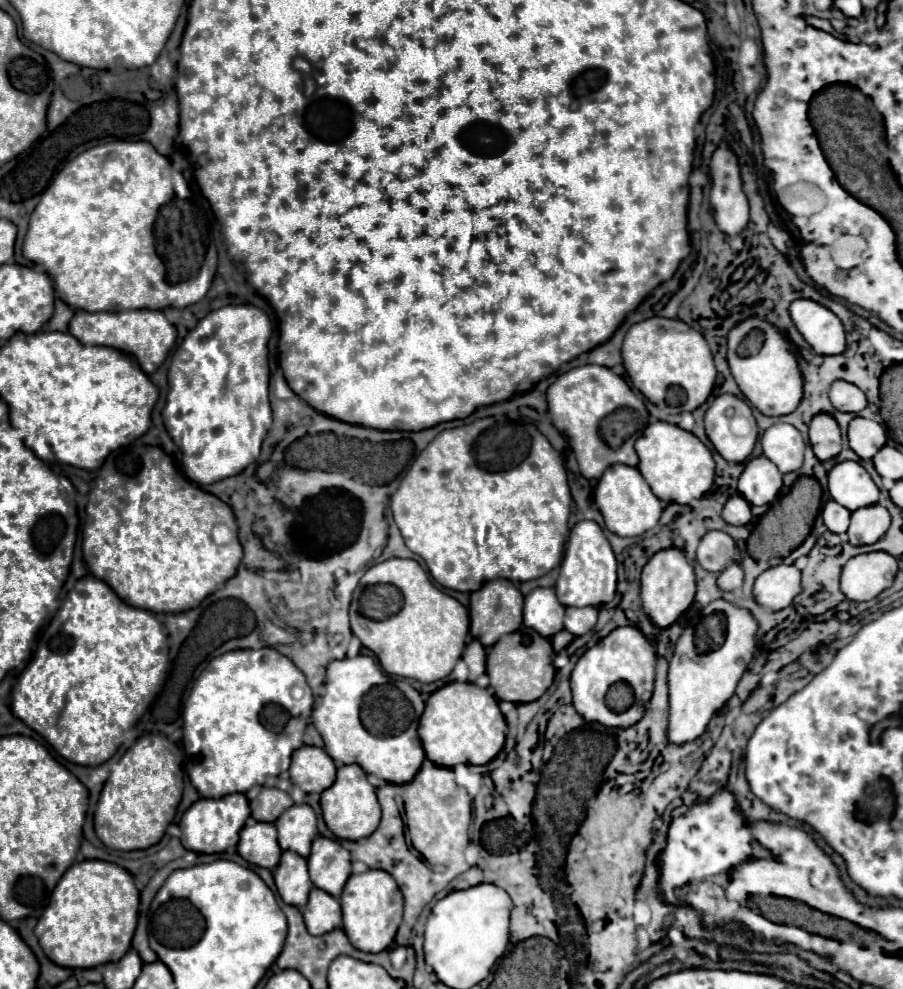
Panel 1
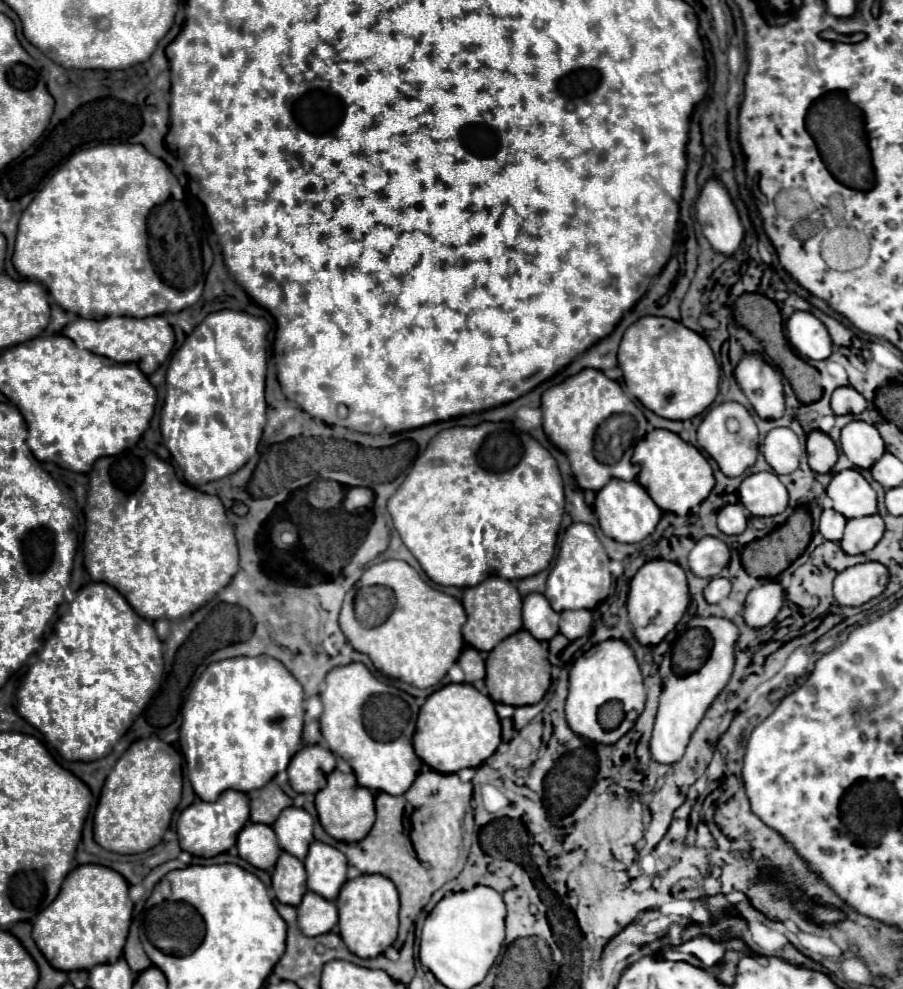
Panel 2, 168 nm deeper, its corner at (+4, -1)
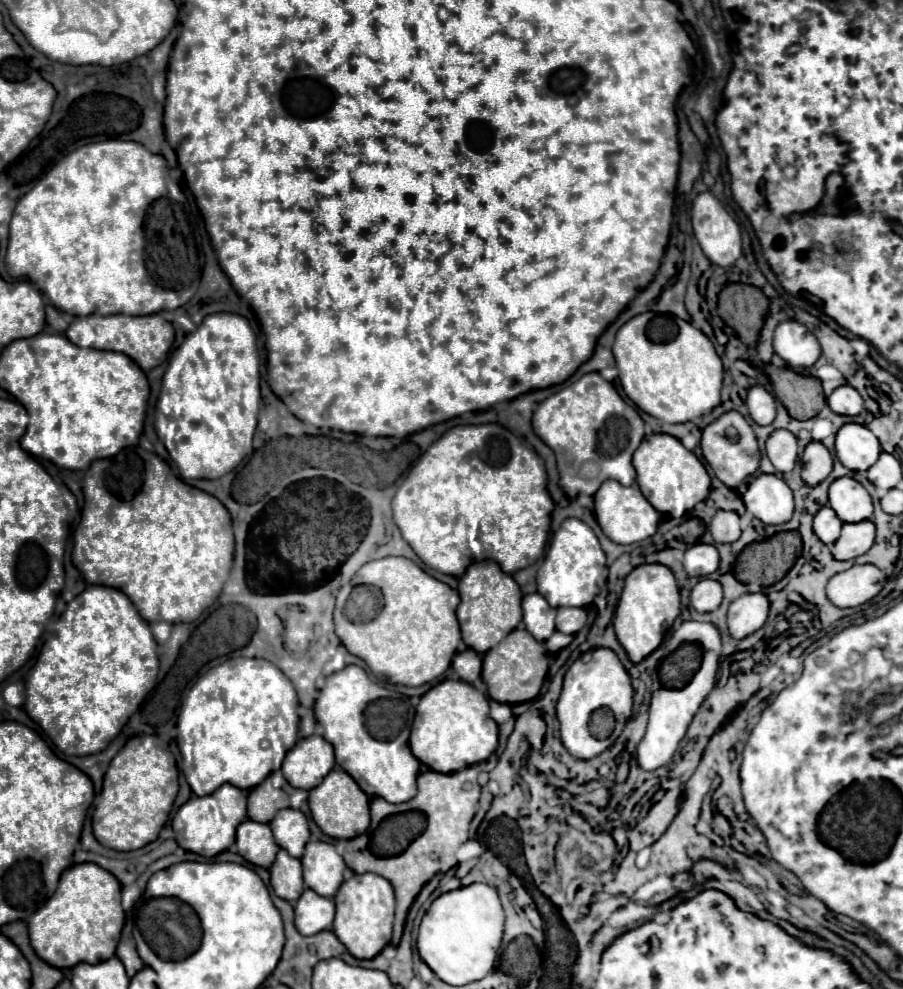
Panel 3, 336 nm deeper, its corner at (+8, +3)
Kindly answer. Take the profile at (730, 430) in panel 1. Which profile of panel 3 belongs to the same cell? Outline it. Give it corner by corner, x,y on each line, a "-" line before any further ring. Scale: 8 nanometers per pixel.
726,412
716,422
706,426
702,432
700,446
702,446
702,454
704,454
706,462
714,470
716,478
730,488
738,488
740,484
744,484
750,476
754,476
754,472
760,466
760,448
758,448
754,430
746,422
746,418
738,412

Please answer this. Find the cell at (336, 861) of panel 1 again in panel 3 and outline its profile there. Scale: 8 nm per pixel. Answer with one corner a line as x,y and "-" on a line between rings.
308,842
302,860
303,879
306,887
332,898
344,880
346,864
336,848
328,842

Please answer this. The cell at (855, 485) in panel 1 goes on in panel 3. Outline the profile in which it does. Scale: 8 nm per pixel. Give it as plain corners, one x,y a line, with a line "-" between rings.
838,478
830,486
830,506
842,522
862,522
872,518
872,498
854,478

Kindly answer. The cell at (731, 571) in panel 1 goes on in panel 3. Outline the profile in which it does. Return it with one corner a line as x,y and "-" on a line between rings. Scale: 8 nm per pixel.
700,580
690,592
690,604
698,612
712,612
722,602
722,586
716,580

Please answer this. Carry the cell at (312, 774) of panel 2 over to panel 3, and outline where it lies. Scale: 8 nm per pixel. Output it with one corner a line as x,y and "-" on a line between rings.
312,734
302,738
286,752
282,774
294,788
312,790
334,768
334,748
322,736

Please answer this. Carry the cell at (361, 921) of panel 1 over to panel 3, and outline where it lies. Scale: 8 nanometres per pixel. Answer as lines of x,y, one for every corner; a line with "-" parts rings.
354,874
346,880
334,896
336,918
334,918
334,934
344,942
348,952
354,958
370,960
382,952
382,948
392,938
392,922
394,922
394,890
392,884
378,874

